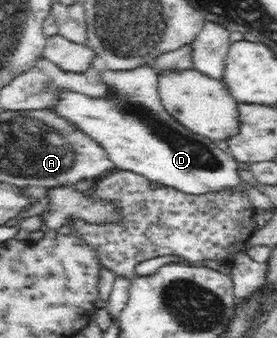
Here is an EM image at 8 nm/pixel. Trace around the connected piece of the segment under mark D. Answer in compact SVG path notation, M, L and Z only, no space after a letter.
M150 63L127 70L107 69L98 73L99 82L107 89L105 96L92 97L84 92L62 88L54 93L55 103L47 108L55 116L73 125L79 132L95 141L107 153L114 170L134 172L160 186L178 189L192 195L210 193L211 190L244 190L243 181L238 174L238 161L228 151L218 148L214 140L190 131L175 120L162 105L157 72Z

